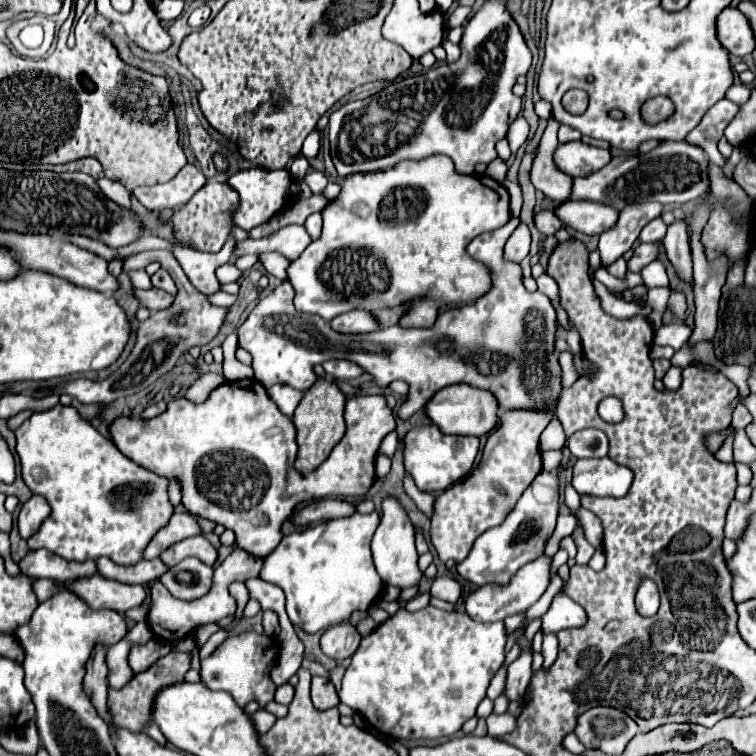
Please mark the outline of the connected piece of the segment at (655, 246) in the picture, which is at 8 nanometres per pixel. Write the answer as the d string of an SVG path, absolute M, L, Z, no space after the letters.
M649 242L649 244L639 244L633 252L633 258L629 260L629 270L639 272L645 264L657 260L659 256L659 242Z

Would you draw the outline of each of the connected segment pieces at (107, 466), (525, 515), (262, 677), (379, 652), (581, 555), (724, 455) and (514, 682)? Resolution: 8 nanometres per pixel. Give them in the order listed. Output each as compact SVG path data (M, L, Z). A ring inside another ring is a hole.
M57 404L55 408L51 408L51 410L47 410L47 412L33 412L33 416L31 416L29 420L25 420L25 422L17 428L15 436L17 436L17 448L15 448L15 450L17 450L19 460L21 460L21 470L23 470L23 480L25 480L25 484L29 486L29 490L31 490L33 494L45 496L45 498L49 500L51 508L53 508L51 514L43 520L41 528L39 528L33 536L29 536L29 540L27 540L29 548L31 548L31 550L45 548L45 550L49 550L49 552L53 552L53 554L57 554L57 556L61 556L61 558L65 558L65 560L77 560L77 562L97 560L99 556L107 556L107 558L113 560L115 564L125 564L125 566L137 564L137 562L143 558L145 546L151 542L151 538L157 534L157 530L169 522L169 518L171 518L171 514L173 514L173 506L171 506L171 502L169 502L169 498L167 498L169 480L165 480L163 476L159 476L159 474L155 474L155 472L151 472L151 470L135 464L133 460L129 460L109 438L101 436L85 418L81 418L79 412L77 412L73 406L61 406L61 404Z
M539 472L537 478L531 482L531 486L519 498L517 506L509 512L505 522L499 524L497 528L489 528L487 532L481 534L481 538L475 540L469 556L459 564L459 574L465 580L473 582L475 586L509 584L513 574L523 564L529 564L543 554L547 538L555 530L557 506L559 506L559 480L555 472Z
M249 630L229 636L223 644L217 646L217 650L211 656L201 658L199 676L209 690L229 692L239 708L245 708L253 700L259 704L259 708L265 708L267 702L273 700L273 692L277 690L277 686L271 680L271 670L277 664L277 658L279 658L277 640L267 634L257 634Z
M403 606L365 636L355 650L351 664L343 676L339 700L361 714L373 730L391 734L393 738L419 740L419 738L447 738L461 730L463 722L475 716L485 690L505 660L505 624L477 624L465 612L445 612L427 606L419 612L407 612ZM409 628L419 628L417 636Z
M581 528L573 534L573 538L575 538L575 542L577 542L575 562L577 562L577 564L587 564L587 562L591 560L591 556L593 556L595 548L585 540L585 534L583 534L583 530L581 530Z
M733 431L730 436L725 440L725 444L721 446L721 450L717 452L717 460L721 462L733 462L733 440L735 431Z
M521 636L519 640L519 656L513 660L507 668L507 684L505 694L509 700L521 700L525 694L525 688L531 680L531 642Z

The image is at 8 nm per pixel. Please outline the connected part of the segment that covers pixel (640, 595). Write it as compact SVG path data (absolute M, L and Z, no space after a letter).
M644 578L635 596L635 606L641 616L653 616L659 610L660 594L653 580Z

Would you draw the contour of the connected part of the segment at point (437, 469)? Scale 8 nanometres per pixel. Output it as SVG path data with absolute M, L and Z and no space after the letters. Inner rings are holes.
M435 424L415 426L405 436L403 462L405 470L413 476L419 490L441 492L443 488L449 488L471 474L477 452L479 452L477 436L447 436Z

